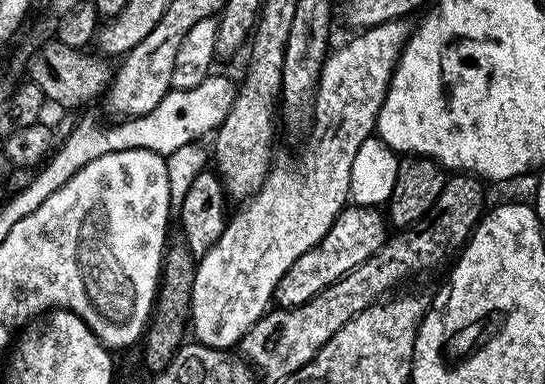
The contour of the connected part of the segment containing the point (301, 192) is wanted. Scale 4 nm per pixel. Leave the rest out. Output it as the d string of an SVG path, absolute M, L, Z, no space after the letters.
M409 18L400 20L392 20L391 22L383 22L374 28L366 28L358 31L354 40L346 42L342 48L334 47L329 55L325 57L325 65L321 71L321 77L317 83L317 97L313 103L313 122L311 131L308 133L309 141L305 144L305 149L301 152L301 157L298 158L297 164L285 164L282 168L274 167L270 171L269 177L263 182L263 186L248 200L240 205L241 208L237 213L228 217L223 234L219 238L219 242L215 242L215 246L211 246L211 250L206 256L200 257L197 261L197 269L195 270L195 286L191 294L191 332L195 335L196 343L206 344L209 348L220 348L222 350L233 350L240 345L241 340L247 334L247 330L251 330L255 326L255 322L260 320L265 315L270 307L271 301L274 299L276 284L285 275L288 268L295 262L301 254L311 251L313 247L331 230L332 224L340 215L343 208L346 207L347 201L350 199L349 183L351 182L352 162L355 159L355 154L359 151L359 146L368 136L374 135L377 126L377 115L385 101L385 95L389 89L389 83L393 77L395 66L401 57L401 51L405 49L406 42L409 41L409 35L413 33L415 27L414 21Z

